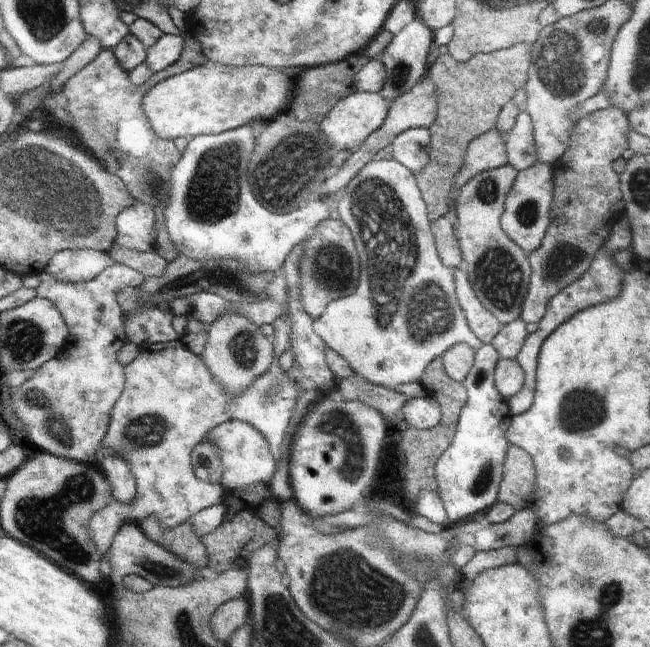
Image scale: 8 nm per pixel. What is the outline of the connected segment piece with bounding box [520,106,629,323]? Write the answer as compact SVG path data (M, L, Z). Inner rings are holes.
M616 106L606 108L606 110L596 110L596 112L580 118L574 125L566 152L553 162L554 178L552 182L555 195L553 196L554 204L551 207L551 221L540 248L527 253L532 274L528 294L524 298L522 312L520 312L520 319L525 323L542 320L550 299L554 298L558 292L564 290L569 284L578 280L590 268L595 253L608 238L609 229L619 218L622 218L625 206L620 190L620 175L614 171L612 164L622 156L622 152L628 146L628 140L626 140L626 130L628 129L626 115Z

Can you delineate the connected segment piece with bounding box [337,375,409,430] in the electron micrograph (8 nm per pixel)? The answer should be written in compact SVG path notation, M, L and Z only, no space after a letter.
M351 377L340 379L337 396L346 401L360 401L378 410L388 429L395 429L397 420L401 418L402 408L409 398L394 389L372 384L366 379Z

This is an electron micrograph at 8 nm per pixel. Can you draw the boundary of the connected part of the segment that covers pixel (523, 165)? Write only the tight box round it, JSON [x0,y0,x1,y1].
[506,110,536,171]

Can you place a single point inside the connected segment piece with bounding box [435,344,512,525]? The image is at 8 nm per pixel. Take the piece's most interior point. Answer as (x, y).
(469, 473)

